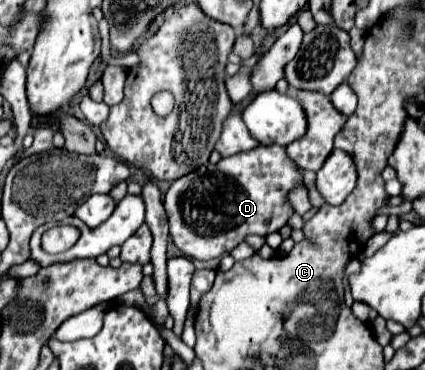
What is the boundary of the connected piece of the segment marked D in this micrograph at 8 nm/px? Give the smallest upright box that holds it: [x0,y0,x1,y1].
[164,147,300,261]

